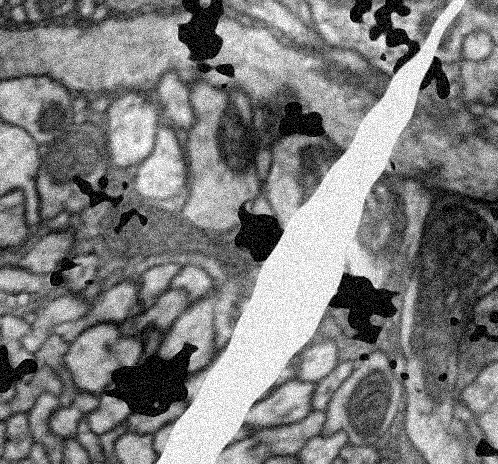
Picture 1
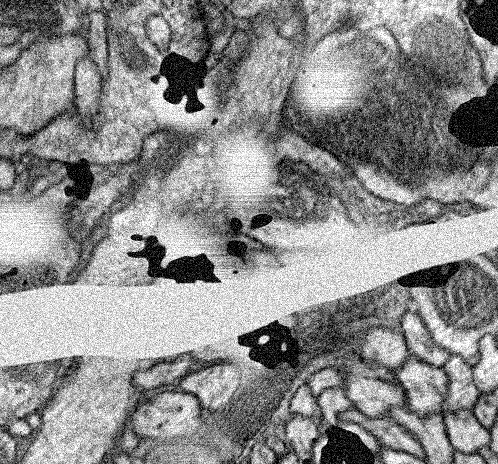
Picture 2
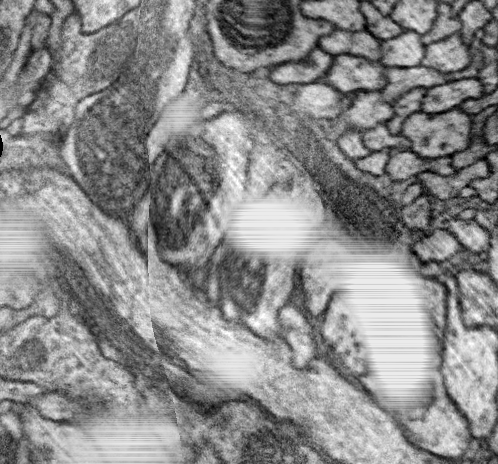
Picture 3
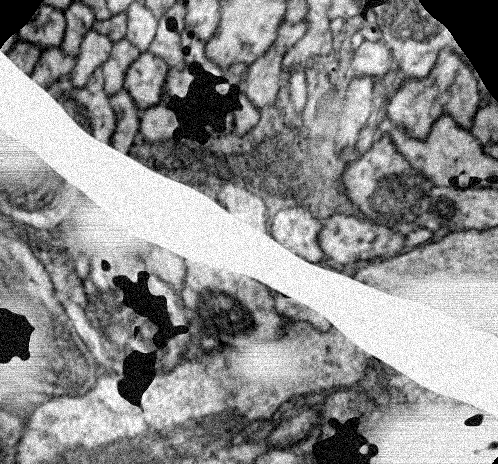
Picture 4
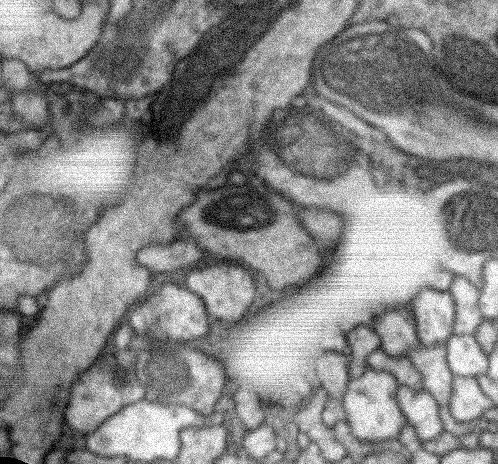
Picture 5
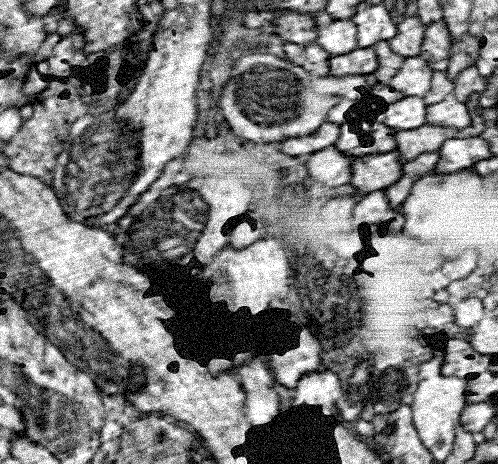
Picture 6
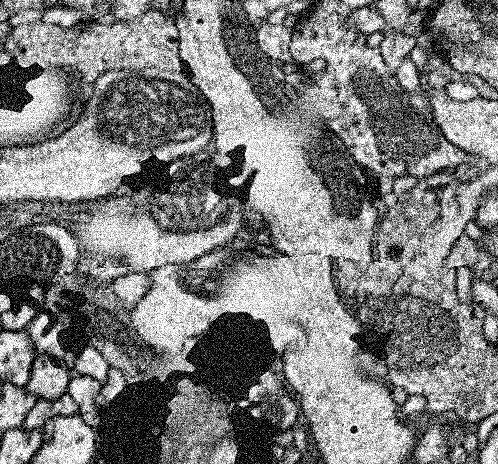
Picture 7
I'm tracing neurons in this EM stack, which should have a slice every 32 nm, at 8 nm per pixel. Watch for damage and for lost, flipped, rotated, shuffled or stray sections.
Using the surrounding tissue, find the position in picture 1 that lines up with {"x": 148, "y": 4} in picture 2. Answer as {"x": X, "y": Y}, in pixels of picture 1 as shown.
{"x": 497, "y": 28}

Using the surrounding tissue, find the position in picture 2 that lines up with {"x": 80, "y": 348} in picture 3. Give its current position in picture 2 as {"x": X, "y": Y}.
{"x": 146, "y": 111}

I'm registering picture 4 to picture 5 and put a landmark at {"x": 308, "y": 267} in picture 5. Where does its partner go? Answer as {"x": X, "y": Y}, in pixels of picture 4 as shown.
{"x": 231, "y": 189}

